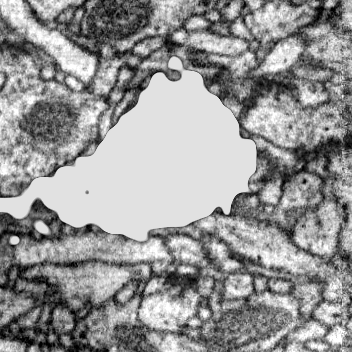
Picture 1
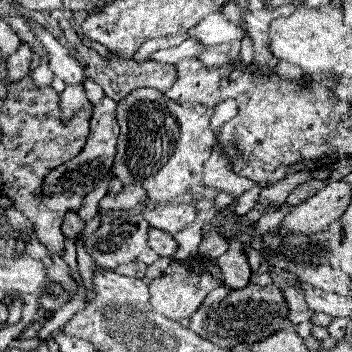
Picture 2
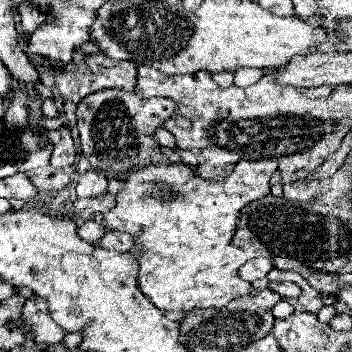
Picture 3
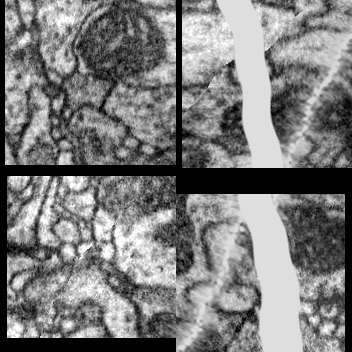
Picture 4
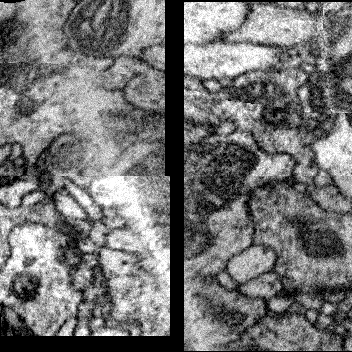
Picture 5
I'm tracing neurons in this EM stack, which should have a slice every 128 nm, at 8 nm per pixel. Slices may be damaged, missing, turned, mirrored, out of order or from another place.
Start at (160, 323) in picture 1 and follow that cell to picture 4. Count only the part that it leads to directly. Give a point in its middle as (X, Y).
(161, 210)

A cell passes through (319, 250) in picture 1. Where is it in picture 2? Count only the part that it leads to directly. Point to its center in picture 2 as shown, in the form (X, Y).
(312, 217)

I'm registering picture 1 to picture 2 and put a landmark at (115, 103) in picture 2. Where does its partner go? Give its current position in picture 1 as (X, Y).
(107, 106)

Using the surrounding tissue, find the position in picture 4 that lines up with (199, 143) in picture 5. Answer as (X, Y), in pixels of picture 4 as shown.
(135, 152)

